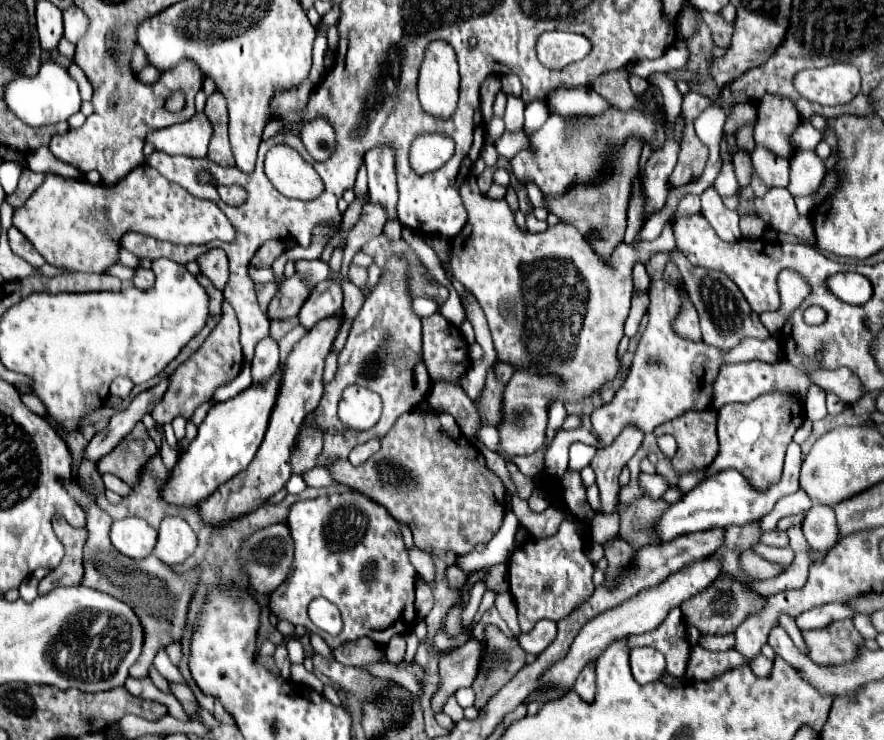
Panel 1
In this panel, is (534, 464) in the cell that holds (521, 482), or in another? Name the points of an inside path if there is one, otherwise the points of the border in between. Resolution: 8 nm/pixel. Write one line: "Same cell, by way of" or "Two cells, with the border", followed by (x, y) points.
Two cells, with the border (507, 462), (513, 463), (513, 465), (516, 466), (516, 468), (518, 468), (518, 470), (522, 472), (522, 474), (524, 474), (524, 476), (536, 480)

